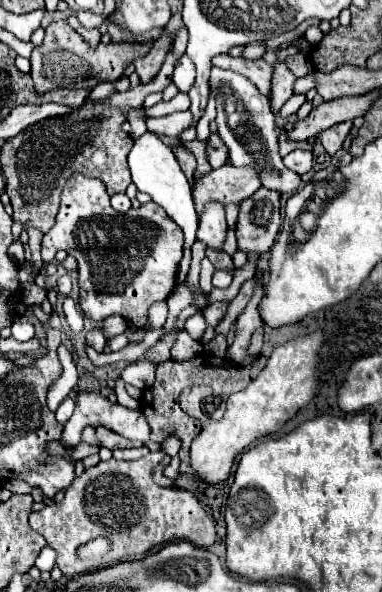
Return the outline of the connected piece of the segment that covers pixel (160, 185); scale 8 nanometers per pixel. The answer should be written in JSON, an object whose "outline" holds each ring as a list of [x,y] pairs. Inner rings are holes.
{"outline":[[[145,132],[141,138],[135,140],[131,152],[129,152],[129,168],[131,168],[131,176],[133,182],[137,186],[139,192],[147,192],[151,196],[151,200],[155,204],[159,204],[183,230],[185,234],[185,256],[181,260],[179,266],[179,278],[177,284],[181,284],[189,272],[189,264],[191,264],[191,246],[197,240],[195,232],[197,232],[197,212],[193,206],[193,198],[191,198],[191,184],[185,178],[185,174],[181,172],[173,152],[169,146],[165,146],[157,134],[153,132]]]}

